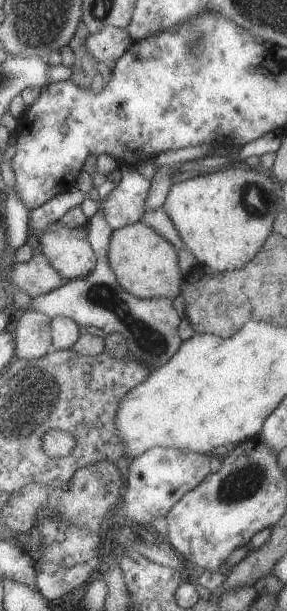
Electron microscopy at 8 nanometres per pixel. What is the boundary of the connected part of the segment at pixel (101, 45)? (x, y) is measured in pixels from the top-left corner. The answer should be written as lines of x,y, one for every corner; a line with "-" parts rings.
104,26
94,34
87,34
83,44
87,54
97,62
106,64
118,61
132,43
125,28

